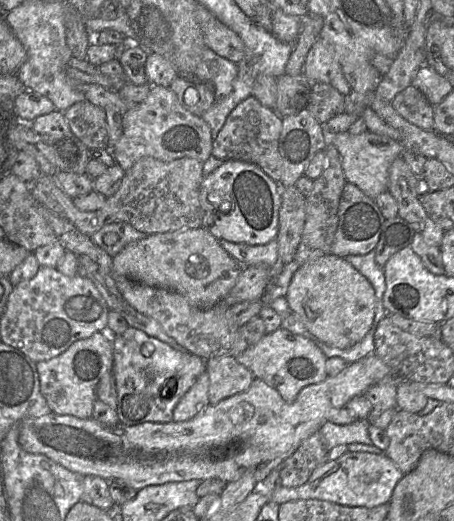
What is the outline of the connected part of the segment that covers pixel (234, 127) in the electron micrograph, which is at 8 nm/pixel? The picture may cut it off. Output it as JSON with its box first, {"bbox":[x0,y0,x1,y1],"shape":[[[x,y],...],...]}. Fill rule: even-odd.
{"bbox":[212,96,282,183],"shape":[[[254,96],[246,98],[231,111],[217,137],[213,139],[212,156],[222,161],[240,160],[254,163],[280,183],[282,159],[279,153],[279,137],[282,120],[274,109],[263,106]]]}

